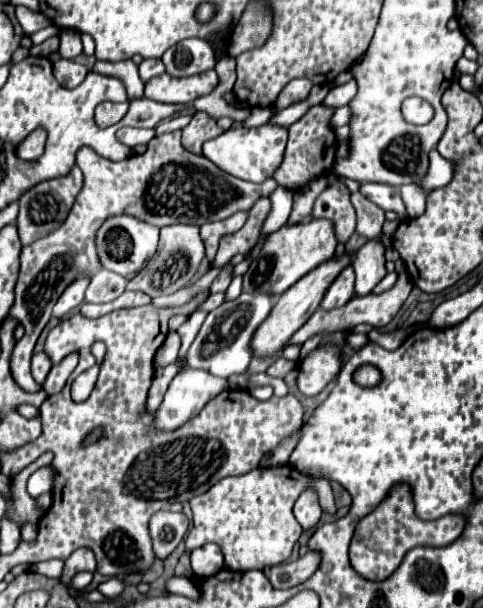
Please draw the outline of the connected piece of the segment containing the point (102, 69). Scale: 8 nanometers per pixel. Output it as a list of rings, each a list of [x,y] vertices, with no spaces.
[[[127,59],[127,61],[117,61],[117,63],[109,63],[109,61],[97,61],[93,71],[101,73],[101,75],[107,75],[107,77],[115,77],[115,79],[121,79],[123,85],[127,87],[127,95],[131,99],[135,97],[143,97],[143,81],[137,73],[137,65]]]

